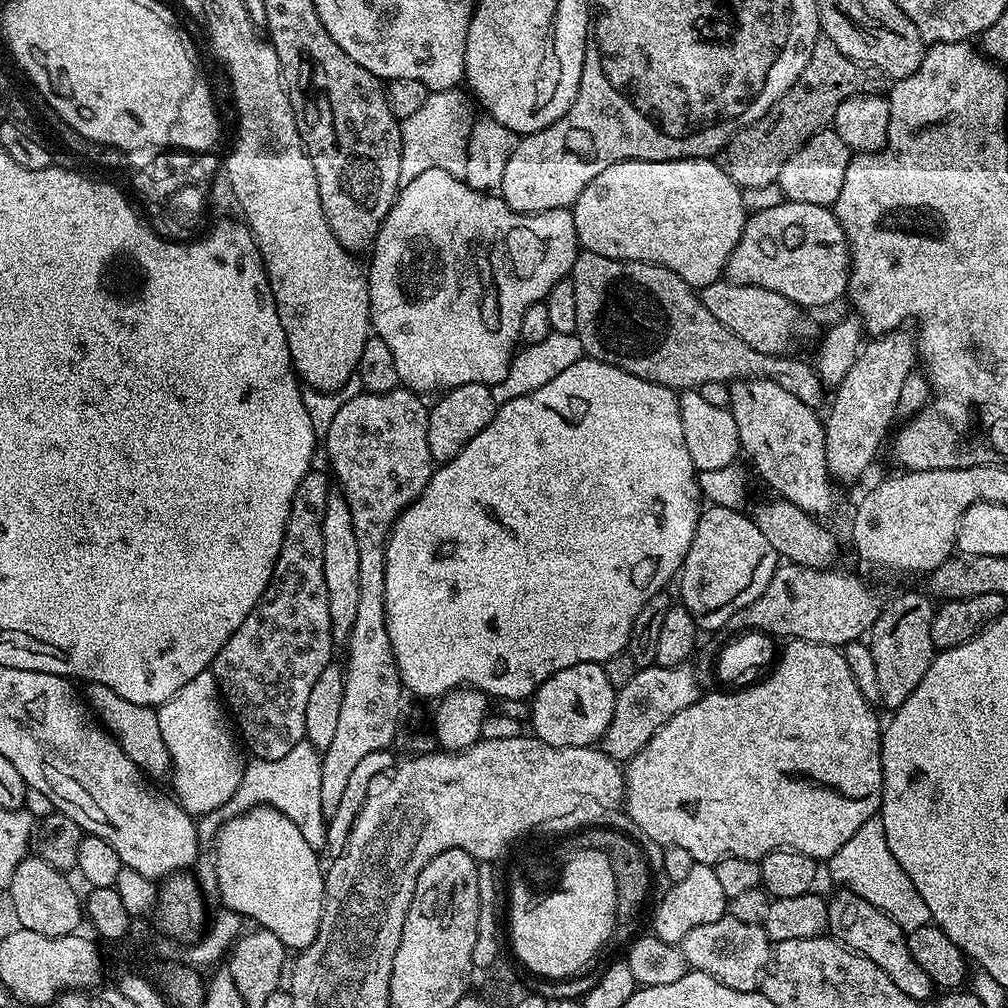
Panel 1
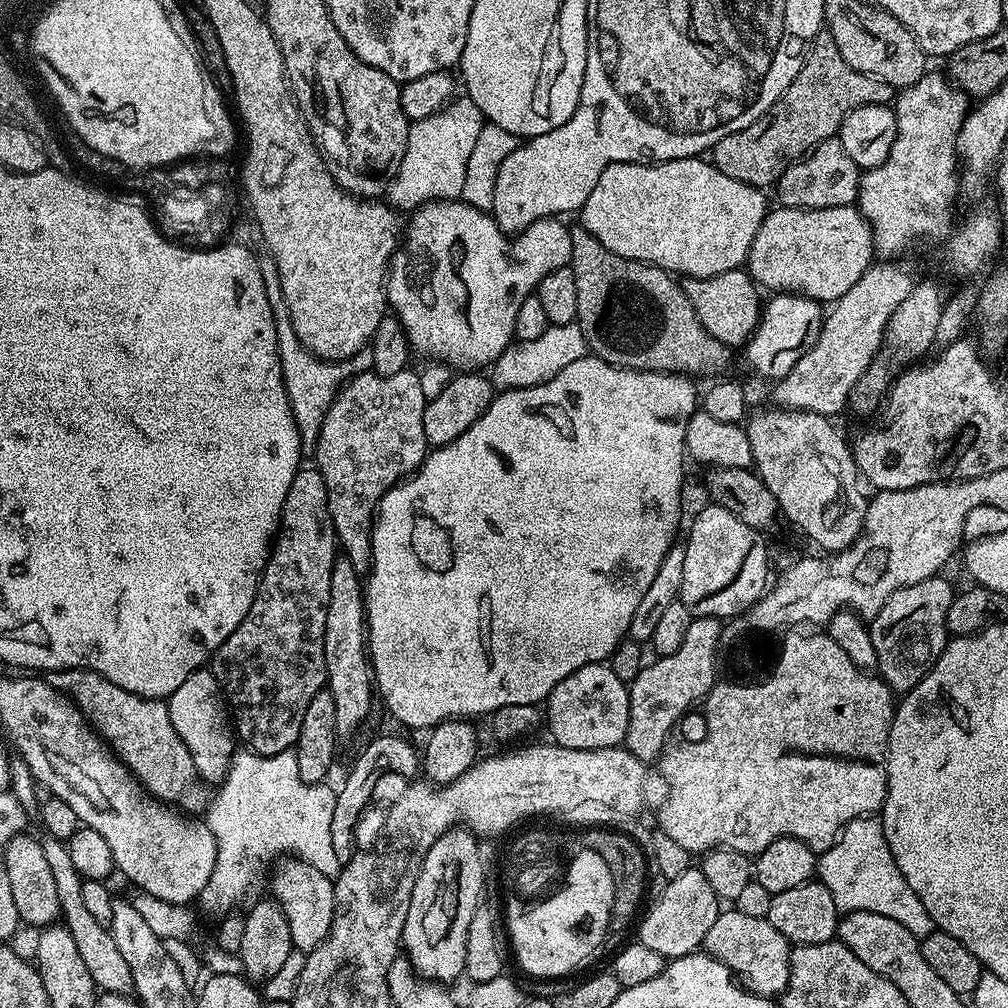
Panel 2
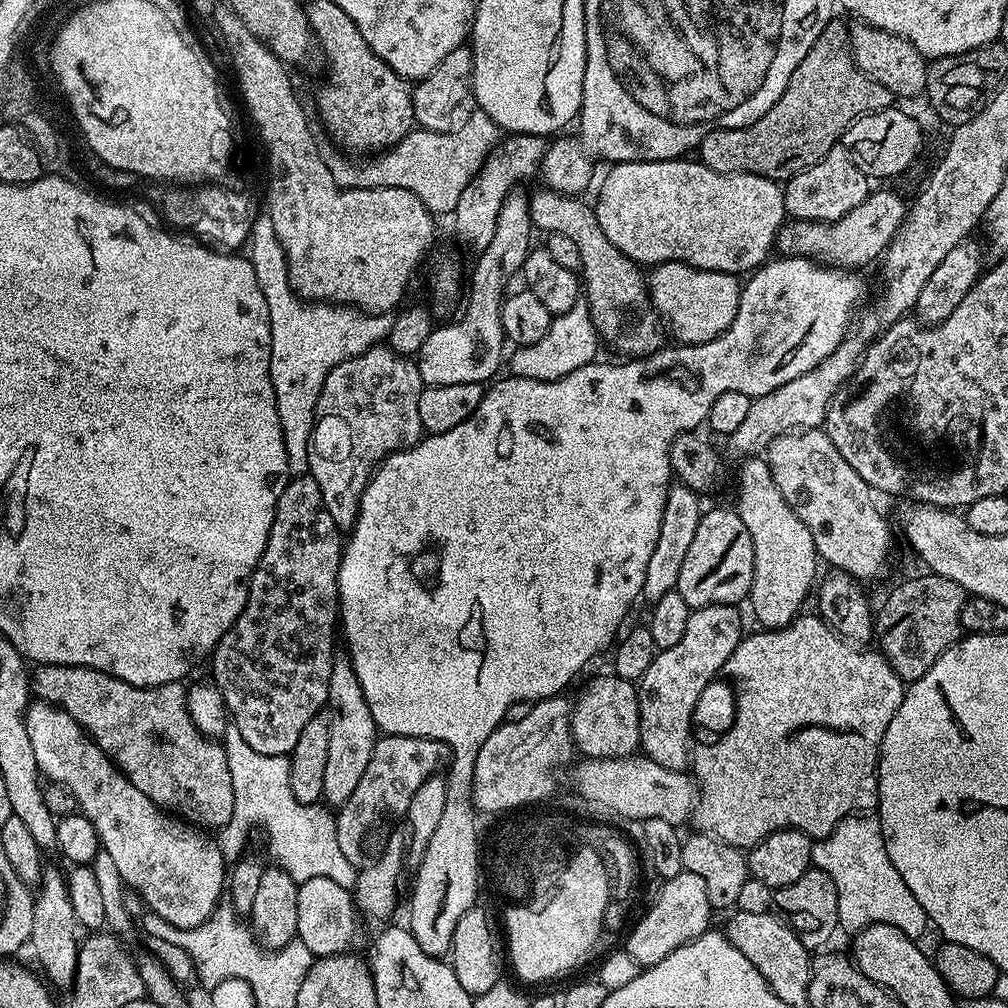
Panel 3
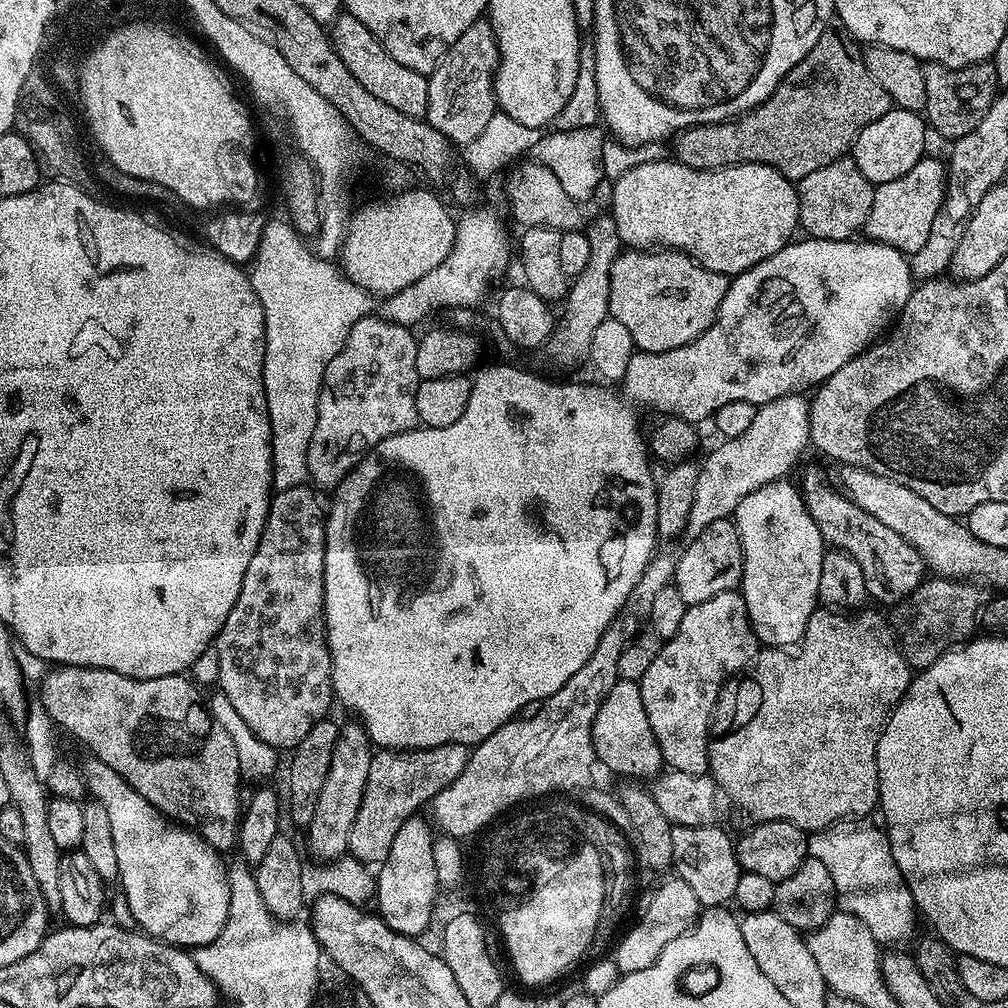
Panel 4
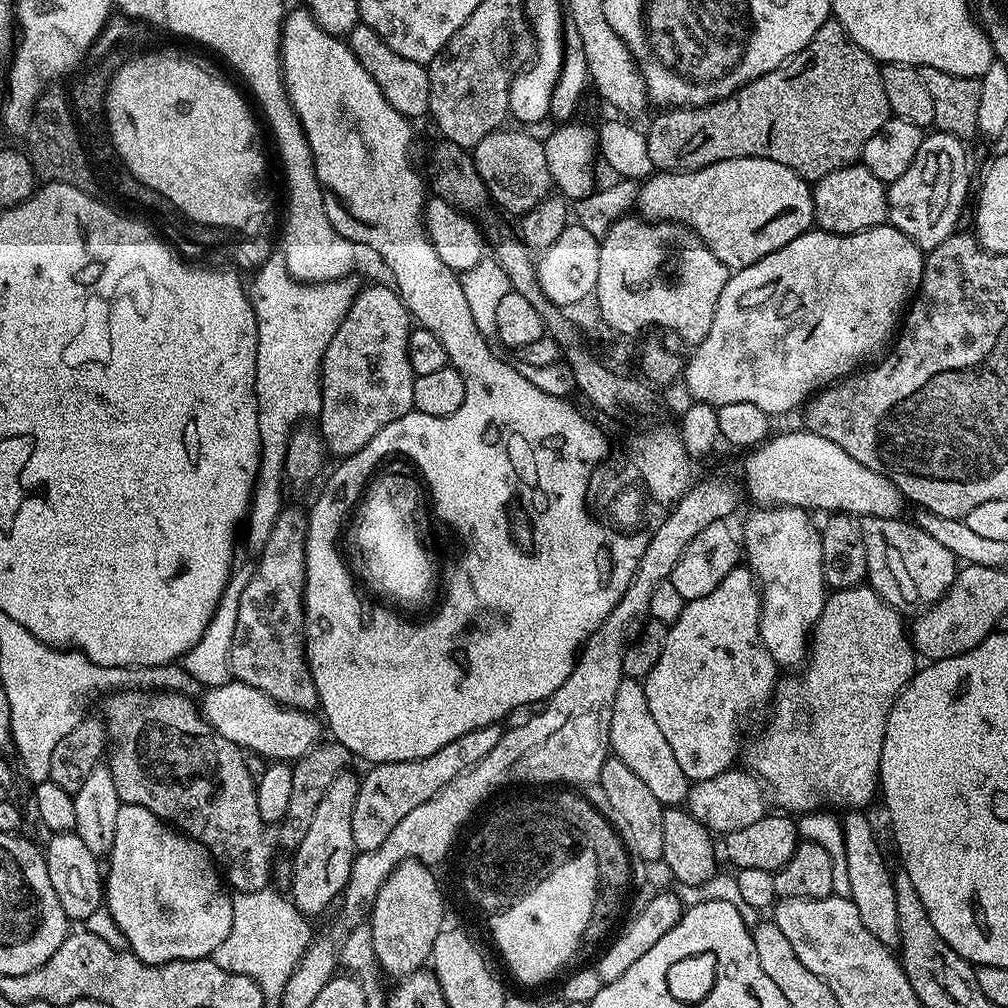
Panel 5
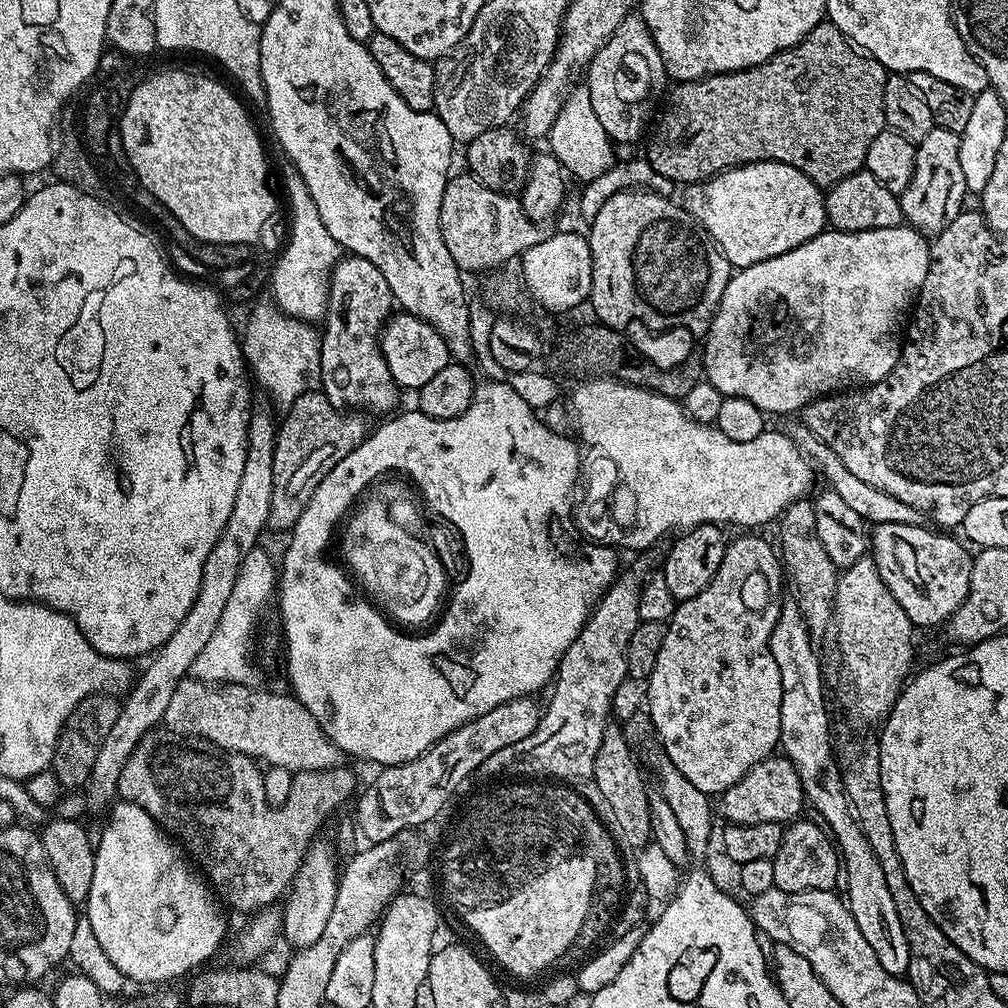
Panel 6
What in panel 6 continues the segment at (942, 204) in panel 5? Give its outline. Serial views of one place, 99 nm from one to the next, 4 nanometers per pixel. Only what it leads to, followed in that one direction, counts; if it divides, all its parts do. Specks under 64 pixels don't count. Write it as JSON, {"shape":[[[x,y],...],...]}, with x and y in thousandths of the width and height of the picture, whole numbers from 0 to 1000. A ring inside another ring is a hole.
{"shape":[[[926,126],[919,137],[915,137],[909,143],[909,160],[907,161],[907,173],[903,177],[903,185],[899,185],[897,190],[892,191],[893,207],[898,219],[911,230],[927,236],[957,205],[956,194],[960,190],[958,177],[954,177],[954,165],[950,161],[950,149],[952,137],[949,132],[938,127]]]}

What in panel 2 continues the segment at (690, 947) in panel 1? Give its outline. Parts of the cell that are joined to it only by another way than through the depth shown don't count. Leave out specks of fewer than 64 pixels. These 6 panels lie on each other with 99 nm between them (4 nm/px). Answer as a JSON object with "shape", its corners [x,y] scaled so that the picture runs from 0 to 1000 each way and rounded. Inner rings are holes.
{"shape":[[[718,903],[712,911],[708,911],[708,919],[700,923],[700,931],[696,938],[697,943],[706,948],[712,954],[716,954],[731,969],[733,975],[749,988],[763,990],[773,989],[780,982],[784,970],[784,950],[786,949],[787,938],[783,937],[780,930],[760,911],[744,911],[744,907],[736,907],[729,903]]]}

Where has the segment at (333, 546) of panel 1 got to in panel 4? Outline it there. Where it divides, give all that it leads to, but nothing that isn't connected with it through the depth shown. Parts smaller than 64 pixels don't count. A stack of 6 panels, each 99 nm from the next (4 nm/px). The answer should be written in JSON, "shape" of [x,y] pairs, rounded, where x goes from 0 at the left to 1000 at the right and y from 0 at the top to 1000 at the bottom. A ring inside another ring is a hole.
{"shape":[[[356,717],[341,718],[337,723],[337,731],[331,740],[331,748],[327,752],[327,768],[323,768],[323,776],[319,779],[319,788],[315,788],[315,800],[312,800],[312,812],[304,820],[306,841],[317,855],[332,855],[345,844],[347,835],[347,819],[351,812],[355,812],[355,800],[359,800],[359,788],[363,784],[363,772],[367,772],[367,756],[371,749],[371,739],[365,733],[364,726]]]}

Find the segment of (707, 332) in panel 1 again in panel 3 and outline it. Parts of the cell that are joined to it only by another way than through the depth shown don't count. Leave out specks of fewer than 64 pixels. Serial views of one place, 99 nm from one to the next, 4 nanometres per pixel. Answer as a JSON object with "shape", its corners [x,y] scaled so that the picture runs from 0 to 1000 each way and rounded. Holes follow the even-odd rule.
{"shape":[[[537,186],[537,190],[527,191],[524,211],[529,227],[553,234],[562,232],[573,243],[575,253],[574,273],[577,275],[577,294],[585,308],[585,315],[591,324],[591,332],[600,342],[612,345],[619,355],[634,355],[654,349],[661,341],[661,325],[651,312],[643,291],[643,279],[636,263],[625,257],[593,224],[591,207],[571,192],[552,190]],[[636,270],[636,271],[635,271]],[[660,333],[660,337],[659,337]]]}

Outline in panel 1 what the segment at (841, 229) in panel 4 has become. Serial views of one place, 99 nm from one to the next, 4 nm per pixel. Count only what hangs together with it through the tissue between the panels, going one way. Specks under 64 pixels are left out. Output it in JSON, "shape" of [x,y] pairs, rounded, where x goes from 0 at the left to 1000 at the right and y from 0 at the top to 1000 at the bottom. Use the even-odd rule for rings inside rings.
{"shape":[[[824,125],[816,127],[788,153],[784,153],[784,157],[780,157],[780,165],[776,165],[776,173],[772,180],[775,195],[788,200],[804,200],[808,204],[816,206],[828,203],[831,192],[835,192],[839,165],[843,165],[846,154],[845,148],[839,145],[839,141],[831,137],[828,127]]]}

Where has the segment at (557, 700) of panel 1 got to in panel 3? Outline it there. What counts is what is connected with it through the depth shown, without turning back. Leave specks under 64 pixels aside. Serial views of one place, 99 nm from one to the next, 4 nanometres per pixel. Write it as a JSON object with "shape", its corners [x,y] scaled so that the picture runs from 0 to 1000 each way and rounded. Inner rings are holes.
{"shape":[[[602,669],[603,671],[595,671],[592,675],[587,675],[575,687],[575,691],[569,694],[567,698],[567,736],[572,743],[579,745],[580,751],[596,754],[597,752],[617,752],[618,750],[628,749],[635,742],[635,709],[633,708],[633,688],[631,688],[632,680],[625,675],[618,675],[616,671],[610,669]]]}

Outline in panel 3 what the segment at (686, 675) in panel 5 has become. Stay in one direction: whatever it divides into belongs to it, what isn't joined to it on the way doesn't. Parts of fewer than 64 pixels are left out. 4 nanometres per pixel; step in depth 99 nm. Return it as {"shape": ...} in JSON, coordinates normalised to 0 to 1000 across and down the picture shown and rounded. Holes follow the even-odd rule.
{"shape":[[[705,599],[699,603],[688,605],[685,617],[681,617],[681,625],[667,643],[652,646],[649,657],[645,657],[645,665],[637,669],[633,677],[633,708],[635,709],[635,742],[638,749],[645,751],[653,760],[661,760],[670,766],[680,765],[685,758],[685,735],[688,733],[688,719],[687,709],[688,700],[692,700],[692,692],[696,692],[696,685],[709,675],[714,662],[728,649],[732,637],[739,630],[740,624],[734,616],[735,604],[729,599]]]}

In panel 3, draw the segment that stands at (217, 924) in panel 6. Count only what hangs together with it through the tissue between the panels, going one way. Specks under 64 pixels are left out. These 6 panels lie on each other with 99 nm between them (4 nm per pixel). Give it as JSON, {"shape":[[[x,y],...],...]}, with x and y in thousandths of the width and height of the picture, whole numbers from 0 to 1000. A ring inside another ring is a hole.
{"shape":[[[32,696],[24,708],[24,715],[41,767],[51,777],[61,778],[71,785],[78,805],[89,812],[89,815],[93,815],[101,844],[113,851],[117,867],[121,867],[124,878],[132,880],[142,891],[146,904],[179,921],[192,921],[205,915],[224,885],[224,854],[215,834],[197,820],[168,808],[149,792],[145,792],[145,788],[141,788],[141,784],[137,784],[133,776],[123,771],[111,751],[105,749],[87,731],[87,727],[81,720],[77,720],[77,716],[73,716],[73,712],[69,712],[69,708],[65,708],[65,704],[55,698]]]}

